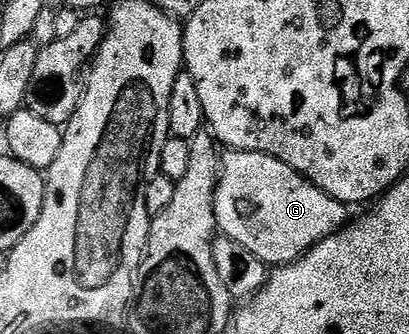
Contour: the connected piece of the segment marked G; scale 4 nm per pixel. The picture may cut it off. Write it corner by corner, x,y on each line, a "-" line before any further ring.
226,150
221,153
220,167
218,170
218,185
214,191
214,217
218,223
217,231
223,236
232,238
232,242
240,242
240,246
252,250
252,254
256,254
256,258
260,258
268,266
281,266
290,264
294,260
299,260
313,244
318,244
319,241
346,226
348,222
348,215
346,216
346,212
348,212
347,205
342,204
339,200
332,198
328,194
324,194
324,190
320,190
312,182
308,182
299,172
292,170
292,166
280,162
280,158
272,158
266,152
236,152
233,150

